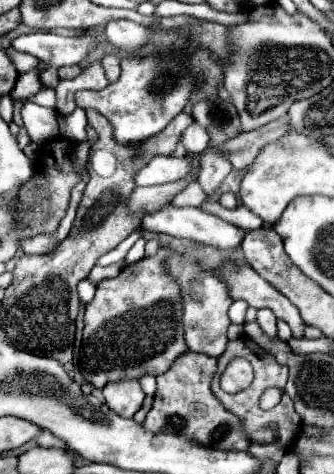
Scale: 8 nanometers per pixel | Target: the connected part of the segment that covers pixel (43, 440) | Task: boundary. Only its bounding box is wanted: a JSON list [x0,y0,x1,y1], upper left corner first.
[38,432,66,448]

